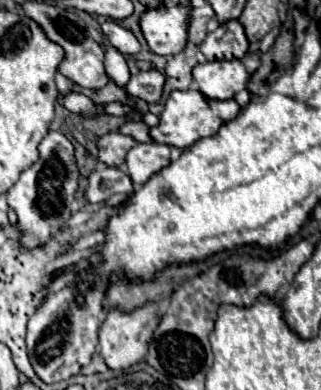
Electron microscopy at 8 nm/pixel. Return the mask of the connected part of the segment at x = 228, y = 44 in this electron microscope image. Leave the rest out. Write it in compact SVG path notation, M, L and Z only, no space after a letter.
M230 20L210 32L200 46L206 60L242 60L248 52L248 40L238 20Z

